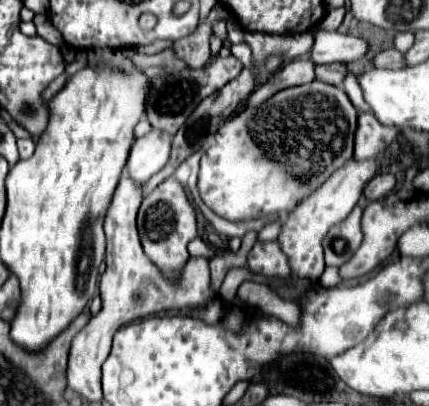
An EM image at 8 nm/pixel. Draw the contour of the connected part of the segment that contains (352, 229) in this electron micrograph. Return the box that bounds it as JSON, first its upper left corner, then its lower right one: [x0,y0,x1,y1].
[324,206,362,268]

